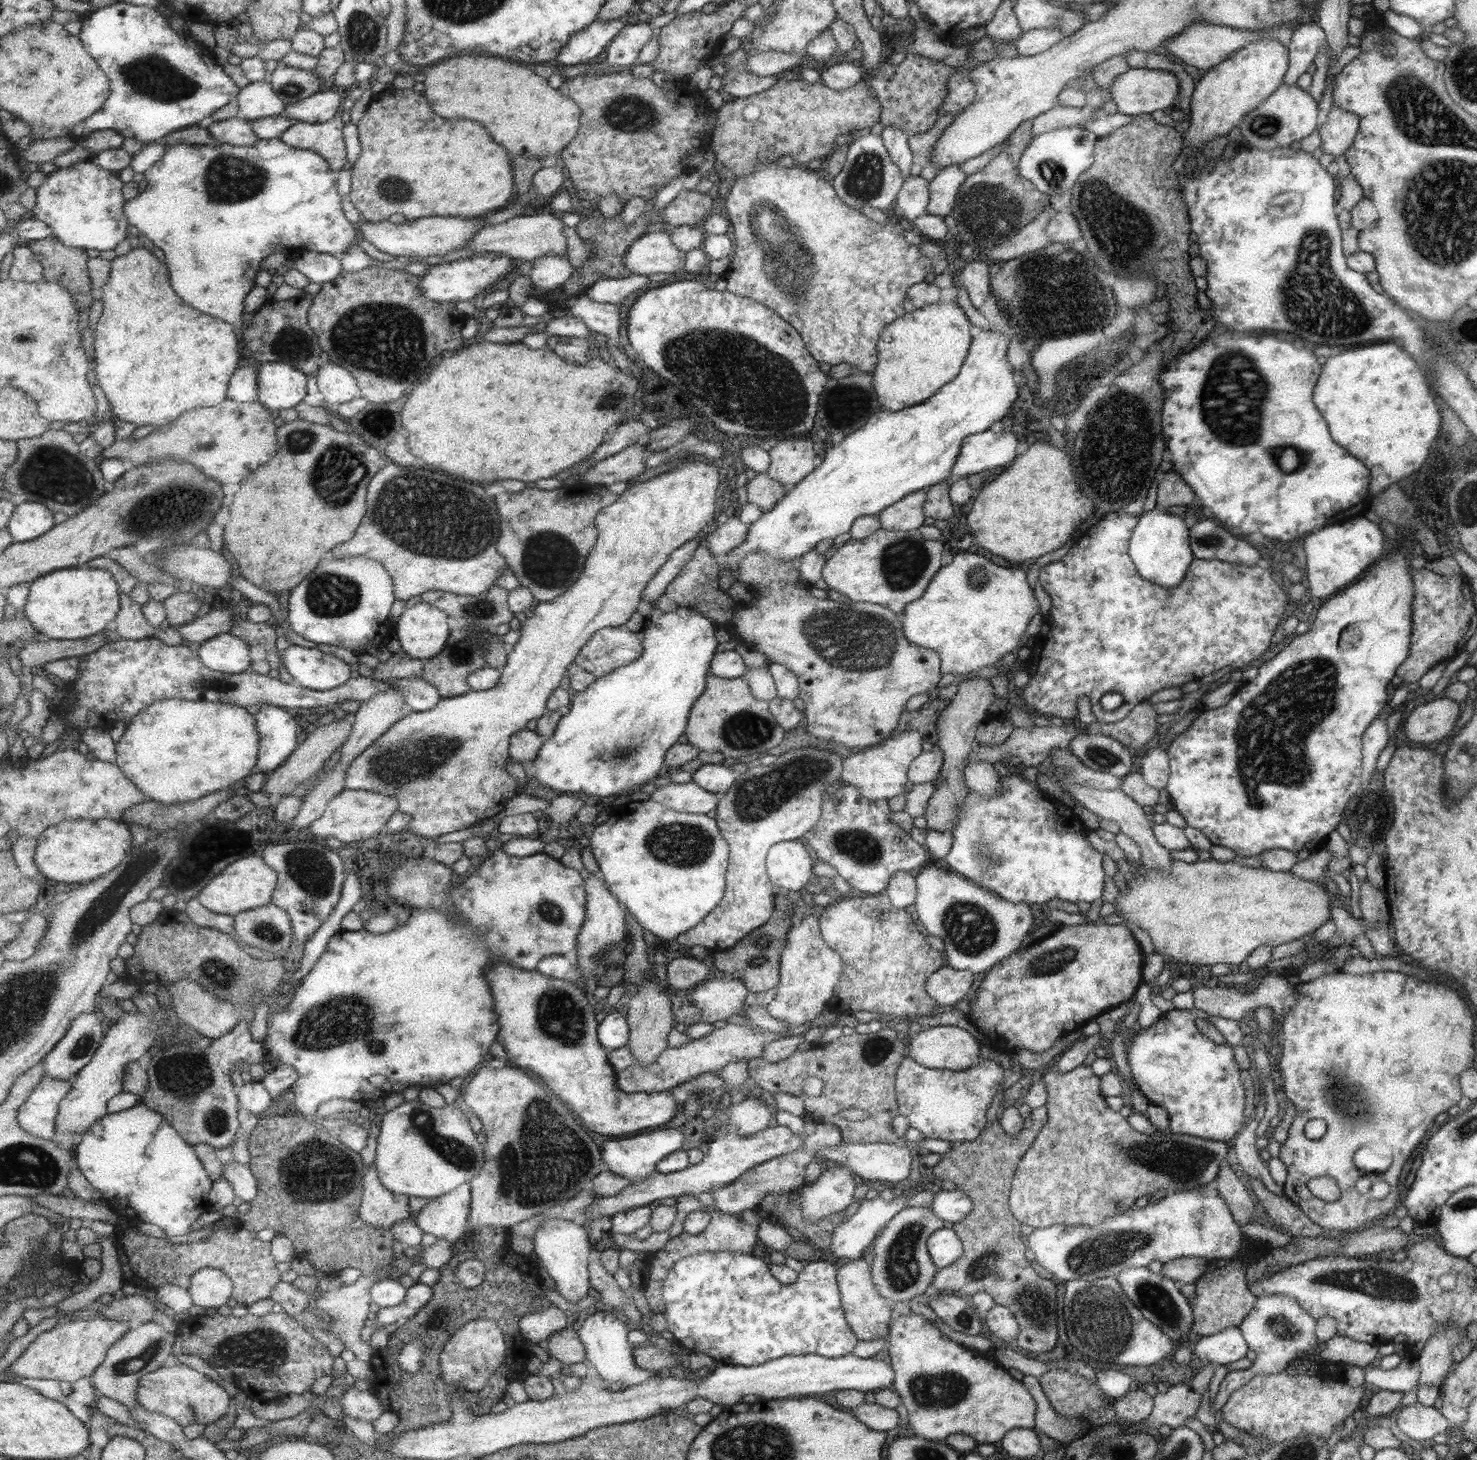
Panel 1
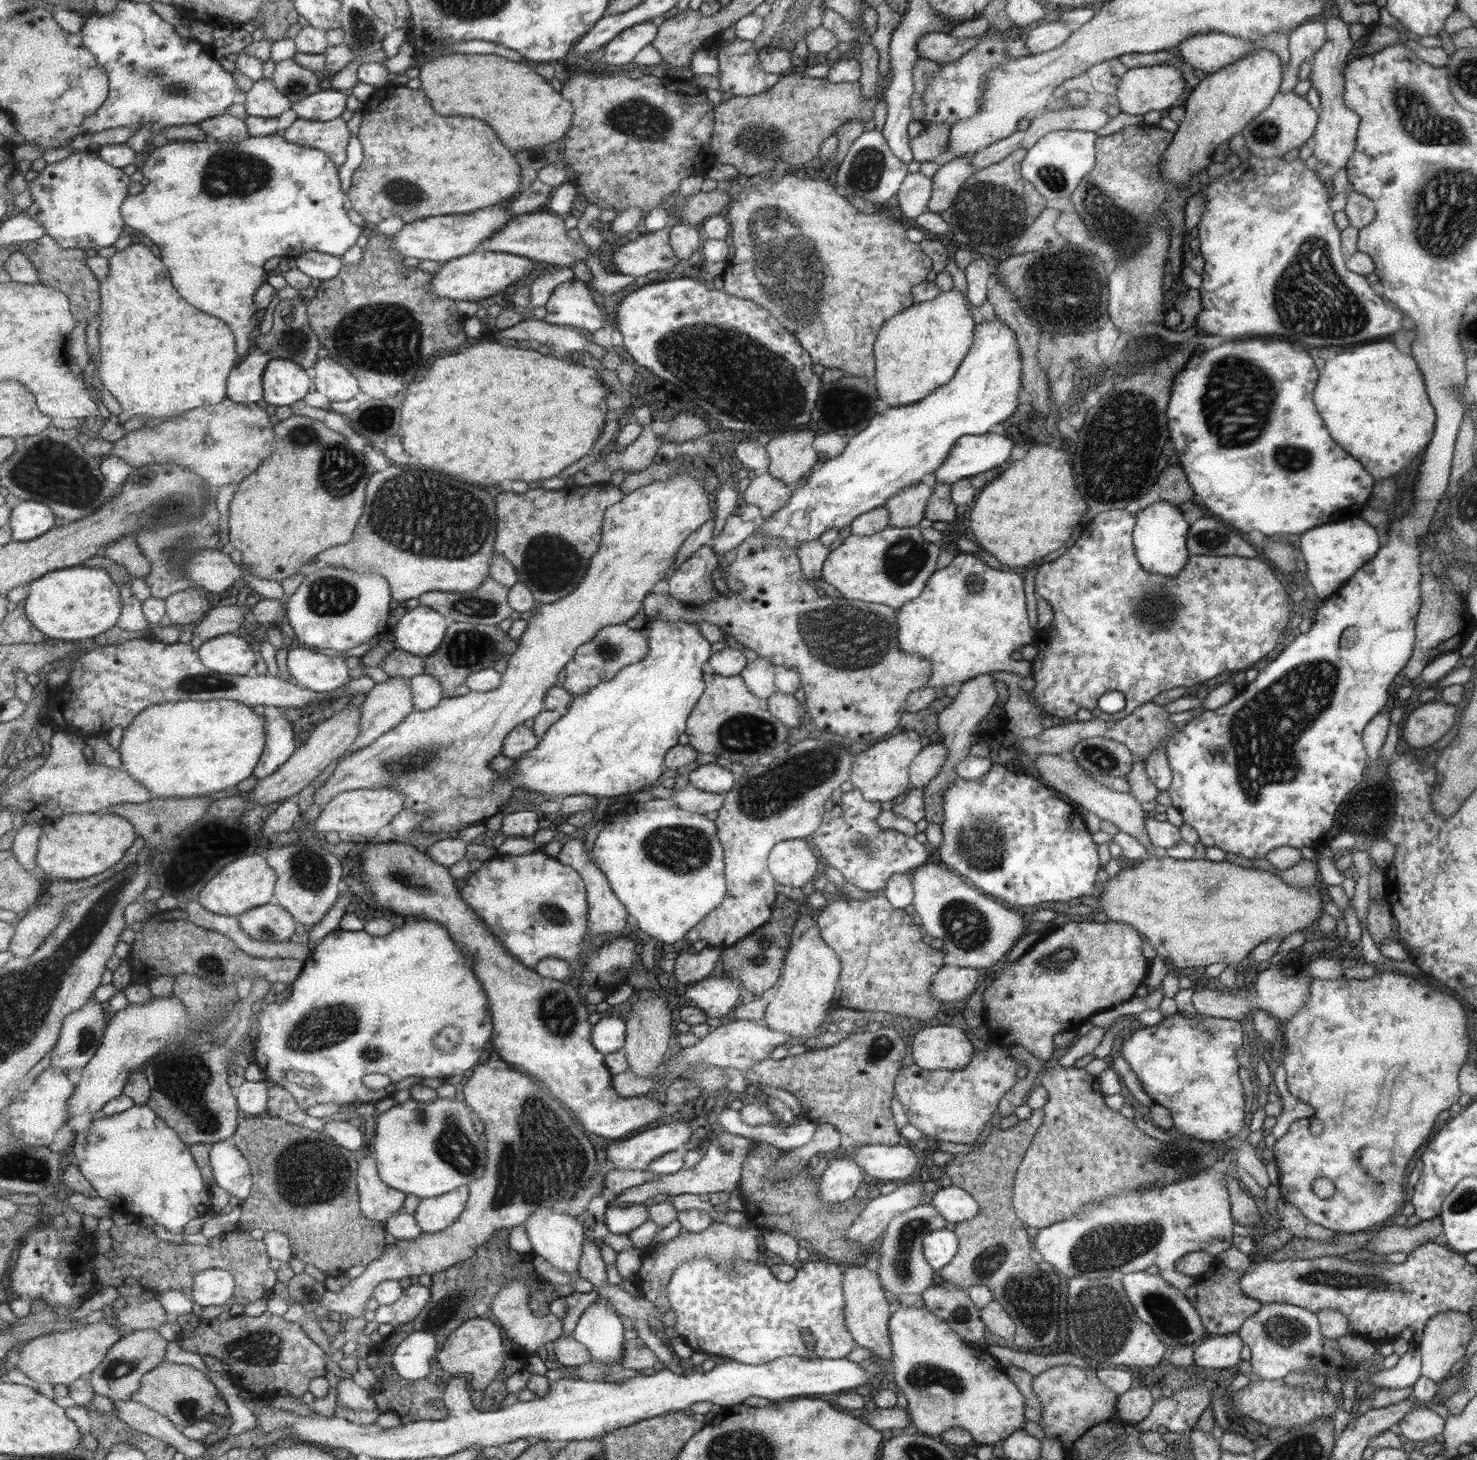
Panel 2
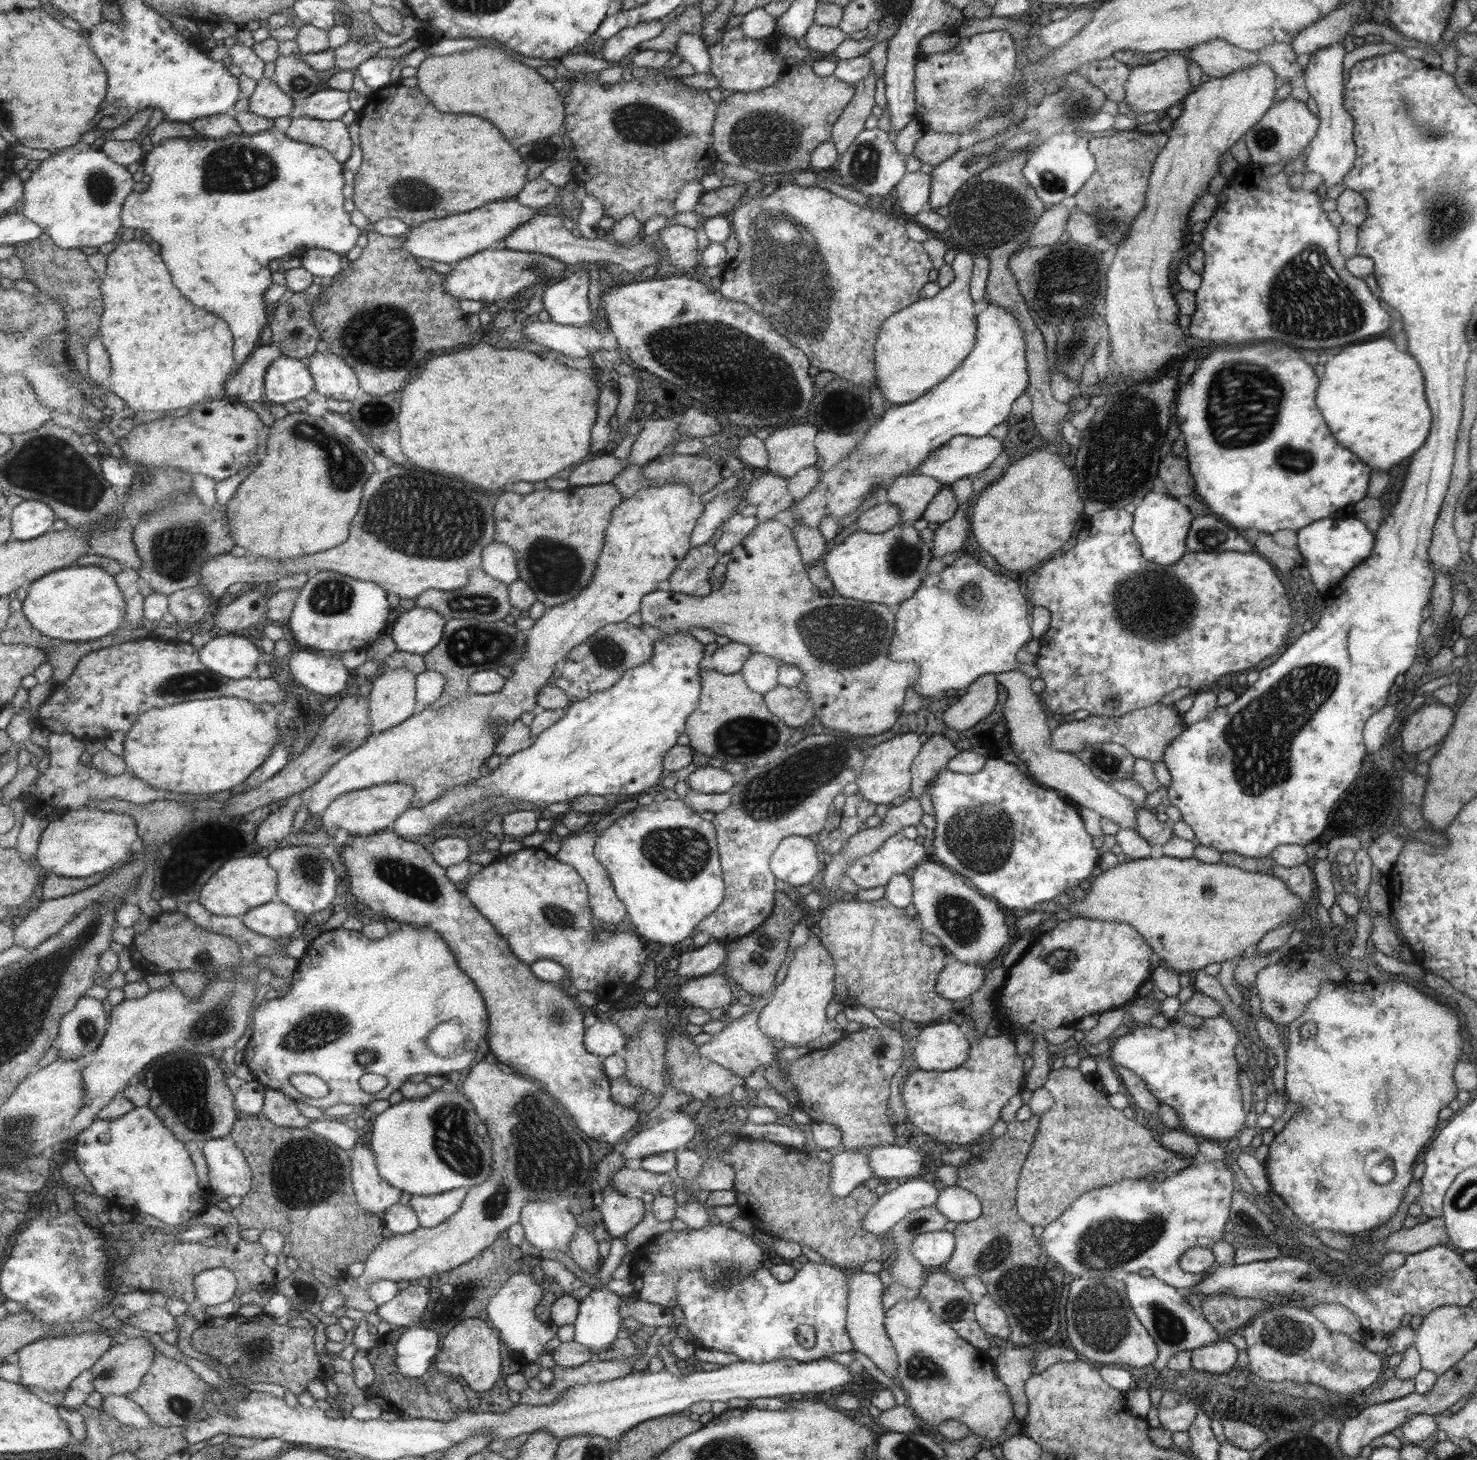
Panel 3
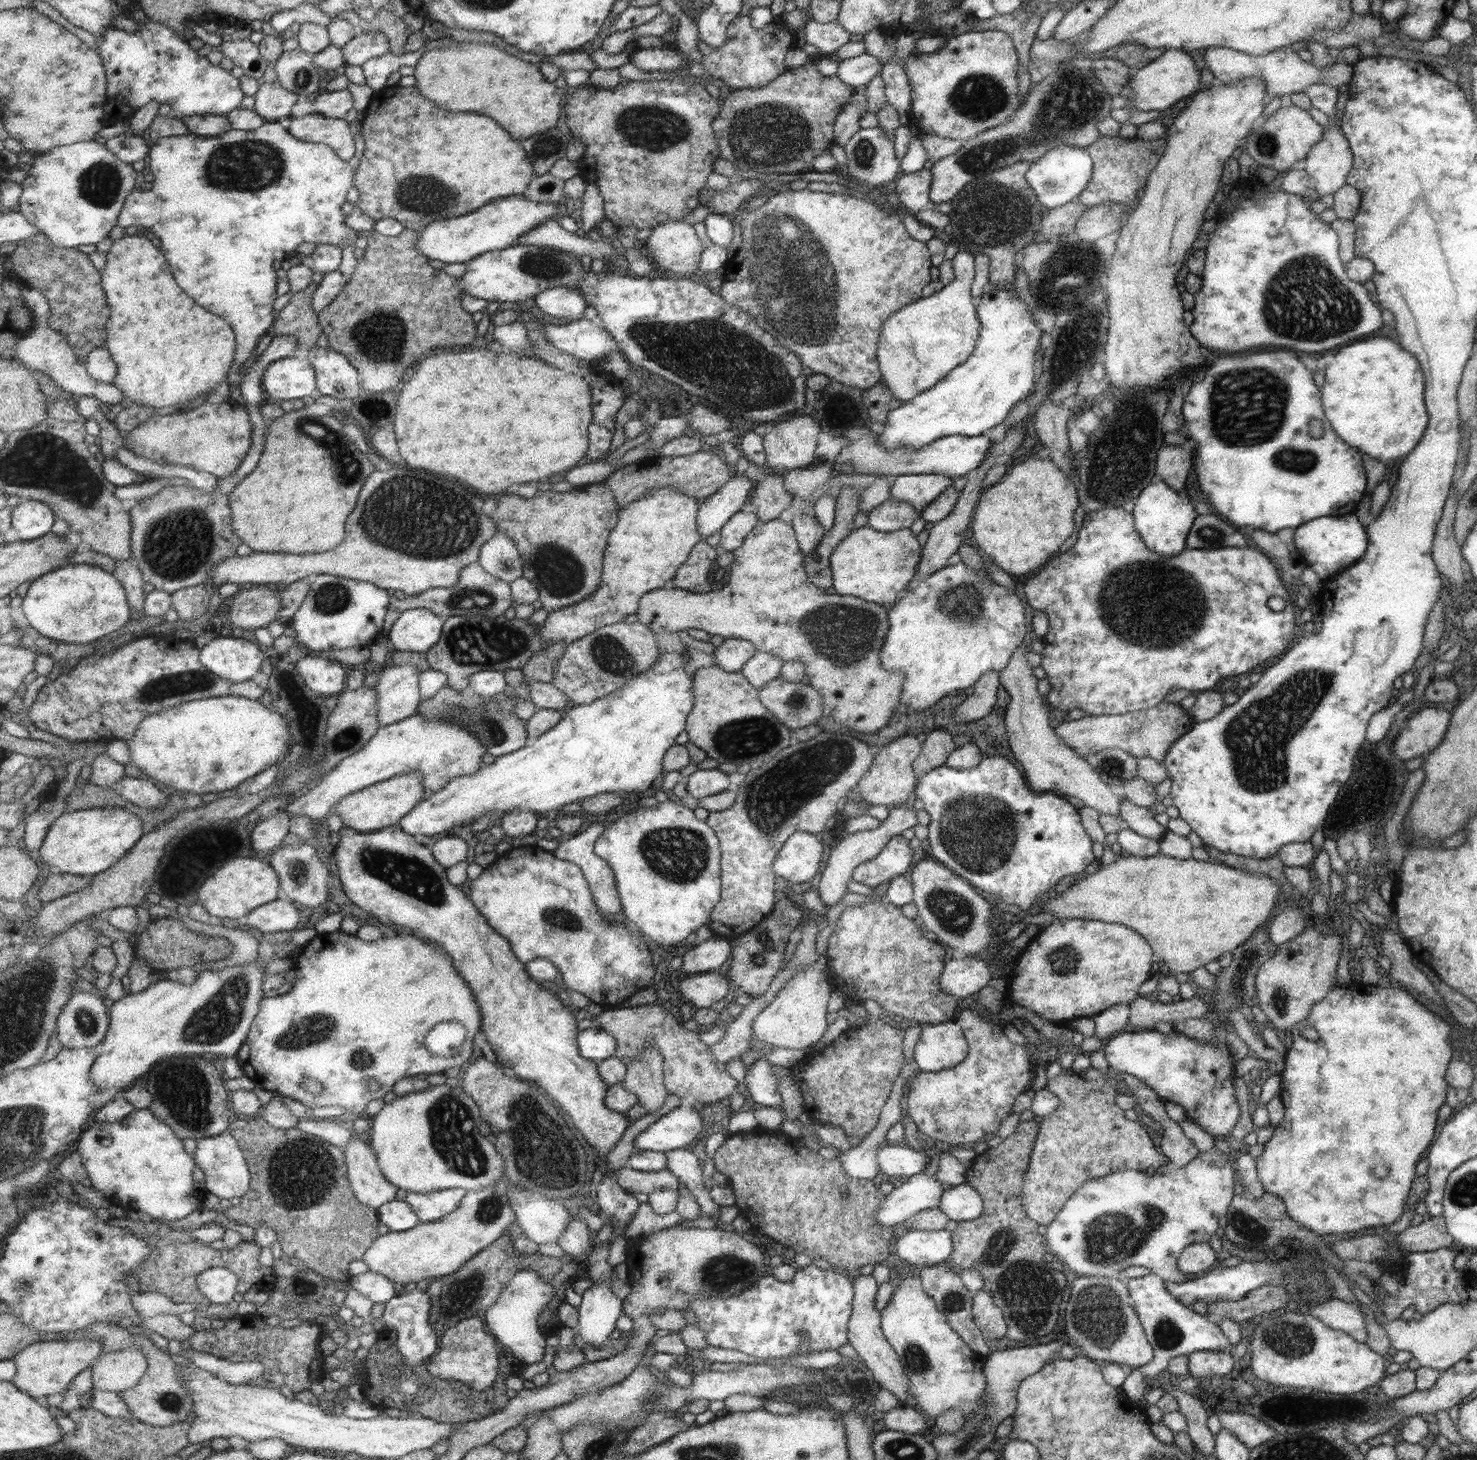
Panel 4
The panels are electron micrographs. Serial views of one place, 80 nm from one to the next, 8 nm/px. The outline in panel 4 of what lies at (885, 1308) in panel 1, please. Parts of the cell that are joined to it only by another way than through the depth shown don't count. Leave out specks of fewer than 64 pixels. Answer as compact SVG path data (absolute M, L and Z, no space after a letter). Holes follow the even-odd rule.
M859 1275L853 1280L854 1299L852 1311L847 1327L849 1333L848 1343L853 1347L856 1355L860 1358L862 1368L867 1368L873 1380L877 1382L881 1389L887 1390L897 1397L901 1405L906 1404L907 1395L910 1390L910 1380L898 1359L890 1343L883 1336L881 1329L881 1313L874 1307L875 1292L878 1291L878 1285L871 1275Z

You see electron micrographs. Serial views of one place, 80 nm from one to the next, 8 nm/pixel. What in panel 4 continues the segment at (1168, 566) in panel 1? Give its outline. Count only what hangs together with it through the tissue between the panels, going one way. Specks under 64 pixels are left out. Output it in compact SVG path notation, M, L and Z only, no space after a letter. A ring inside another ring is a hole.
M1163 481L1149 483L1143 488L1135 501L1132 515L1135 532L1139 533L1143 544L1146 544L1147 550L1157 554L1159 558L1177 556L1179 552L1183 551L1183 548L1186 548L1186 539L1192 528L1191 524L1194 524L1193 520L1197 516L1193 506L1189 504L1189 500L1179 496L1177 491L1174 491Z

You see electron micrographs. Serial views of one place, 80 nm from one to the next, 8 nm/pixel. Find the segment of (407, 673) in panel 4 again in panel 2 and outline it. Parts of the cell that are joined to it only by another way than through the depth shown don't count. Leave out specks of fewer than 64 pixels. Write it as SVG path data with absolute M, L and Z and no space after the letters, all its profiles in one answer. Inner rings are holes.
M405 676L389 677L387 682L377 683L366 695L362 704L364 715L362 716L362 731L355 744L346 752L343 758L356 754L358 750L373 744L380 736L399 726L411 713L417 710L413 704L413 687L411 680Z

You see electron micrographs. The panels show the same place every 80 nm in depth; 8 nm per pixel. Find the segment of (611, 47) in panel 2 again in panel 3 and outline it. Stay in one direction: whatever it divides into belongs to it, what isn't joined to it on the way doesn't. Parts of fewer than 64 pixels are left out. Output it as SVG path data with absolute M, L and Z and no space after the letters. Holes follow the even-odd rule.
M668 20L643 22L634 27L621 30L619 34L604 41L603 58L611 64L626 58L633 50L641 50L640 44L657 38L667 25Z

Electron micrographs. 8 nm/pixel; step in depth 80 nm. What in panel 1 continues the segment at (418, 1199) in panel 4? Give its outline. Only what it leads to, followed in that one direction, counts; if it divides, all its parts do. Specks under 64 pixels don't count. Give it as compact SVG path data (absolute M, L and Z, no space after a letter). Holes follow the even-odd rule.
M466 1182L447 1195L429 1201L415 1221L427 1234L457 1242L466 1233L471 1203L471 1183Z

